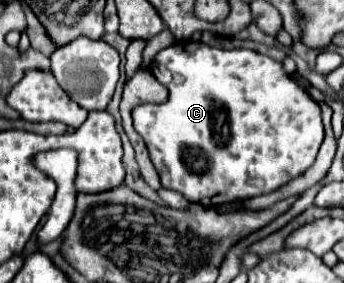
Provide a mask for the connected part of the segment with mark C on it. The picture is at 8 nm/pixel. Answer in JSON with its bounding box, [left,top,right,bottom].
[132,40,324,208]

